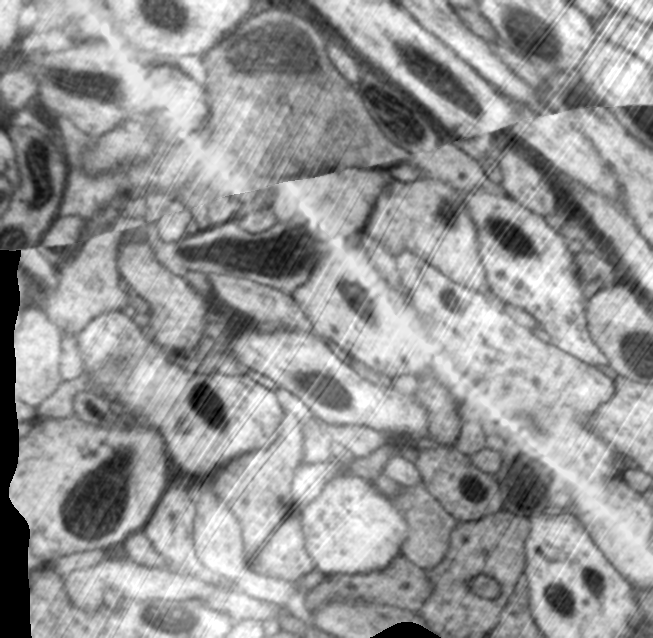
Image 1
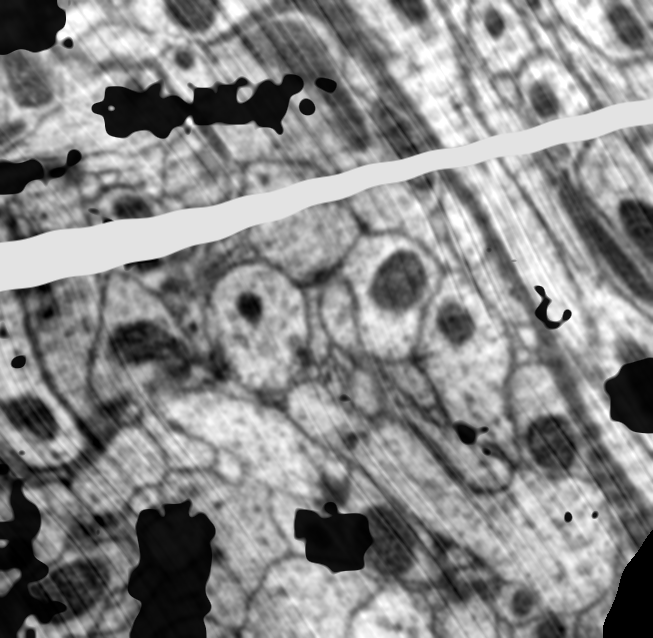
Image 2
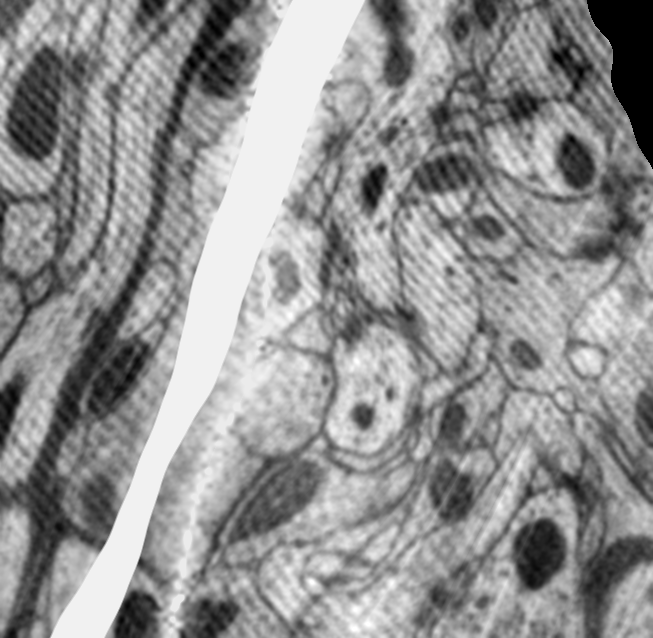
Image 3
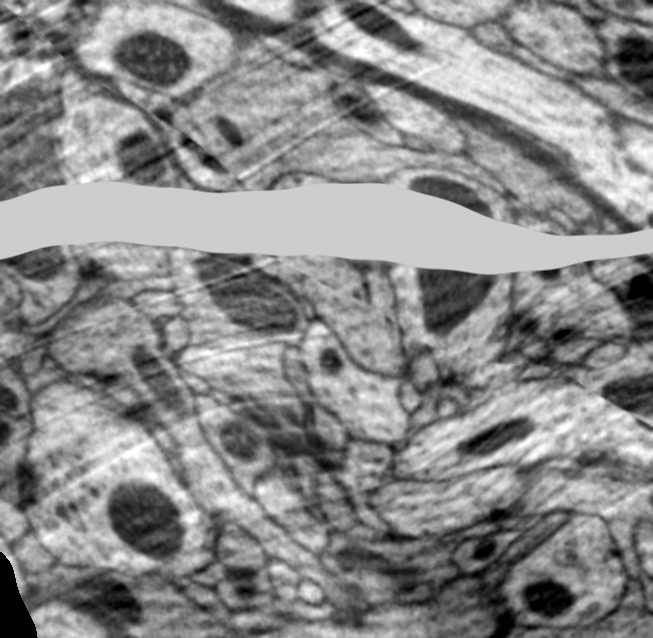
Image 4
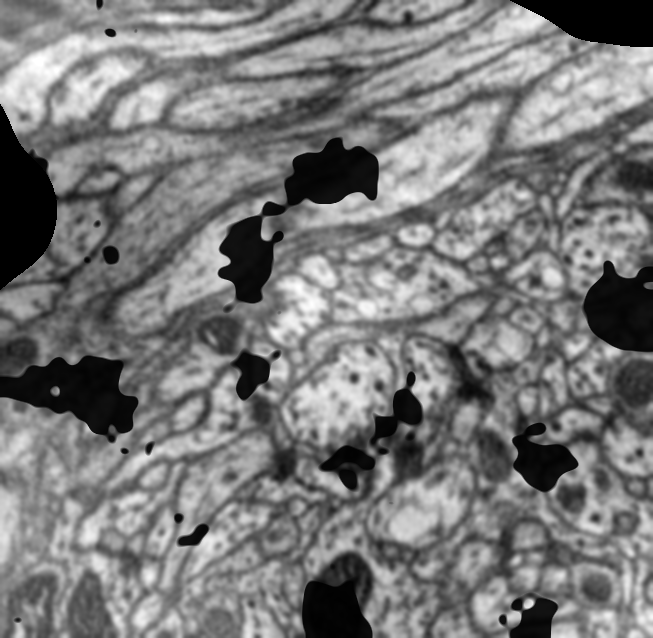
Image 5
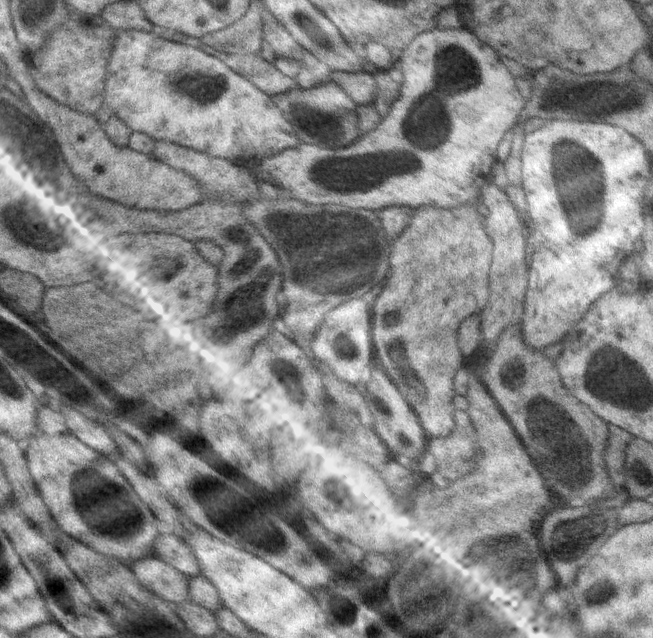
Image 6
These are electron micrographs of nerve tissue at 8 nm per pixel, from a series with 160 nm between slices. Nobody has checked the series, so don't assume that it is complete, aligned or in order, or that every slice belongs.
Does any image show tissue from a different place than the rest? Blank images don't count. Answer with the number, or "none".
5

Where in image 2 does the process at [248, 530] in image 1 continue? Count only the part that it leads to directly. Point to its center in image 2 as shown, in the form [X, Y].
[102, 488]

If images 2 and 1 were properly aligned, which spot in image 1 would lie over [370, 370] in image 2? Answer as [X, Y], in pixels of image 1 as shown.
[476, 314]

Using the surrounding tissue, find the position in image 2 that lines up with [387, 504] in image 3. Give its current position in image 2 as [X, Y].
[165, 290]

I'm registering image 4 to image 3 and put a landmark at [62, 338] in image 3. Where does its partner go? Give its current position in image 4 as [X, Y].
[402, 56]

